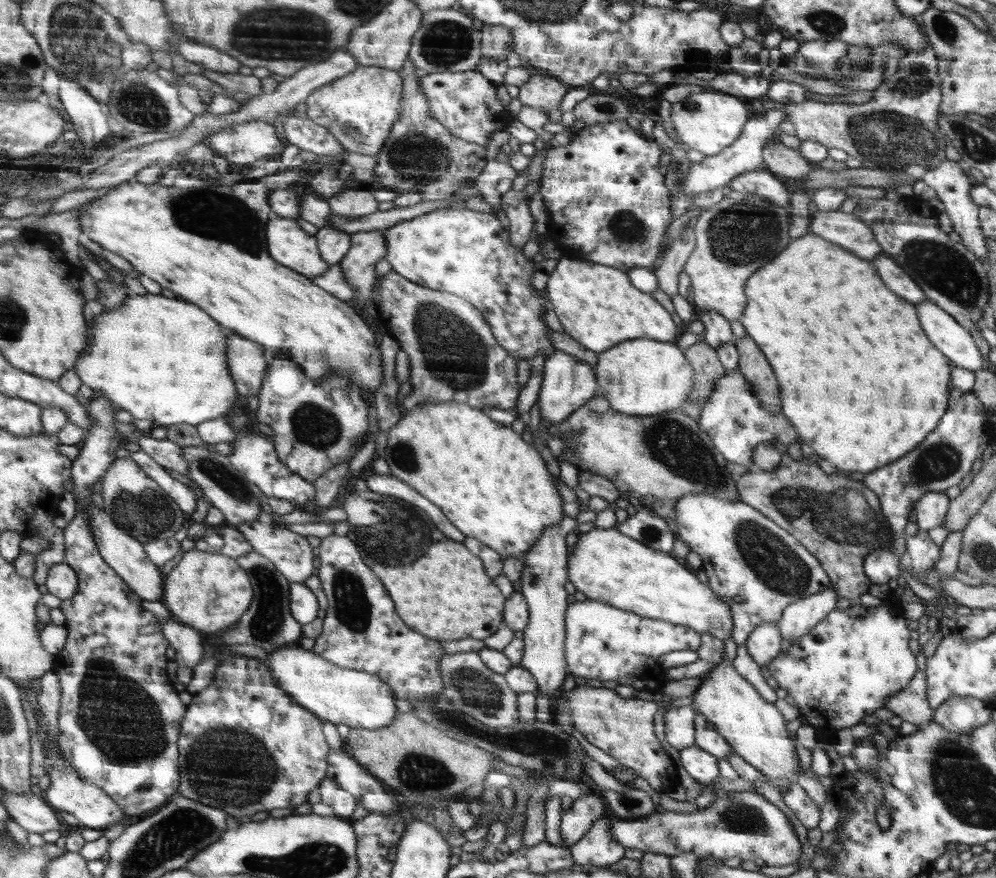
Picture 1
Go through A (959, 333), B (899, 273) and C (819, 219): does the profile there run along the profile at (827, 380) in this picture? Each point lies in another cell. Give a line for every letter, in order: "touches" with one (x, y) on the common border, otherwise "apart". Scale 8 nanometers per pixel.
A: touches (920, 322)
B: touches (902, 296)
C: touches (841, 246)

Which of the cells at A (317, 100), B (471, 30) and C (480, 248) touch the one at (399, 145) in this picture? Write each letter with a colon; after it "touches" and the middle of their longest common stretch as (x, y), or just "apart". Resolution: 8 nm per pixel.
A: touches (398, 116)
B: touches (416, 67)
C: touches (471, 209)

